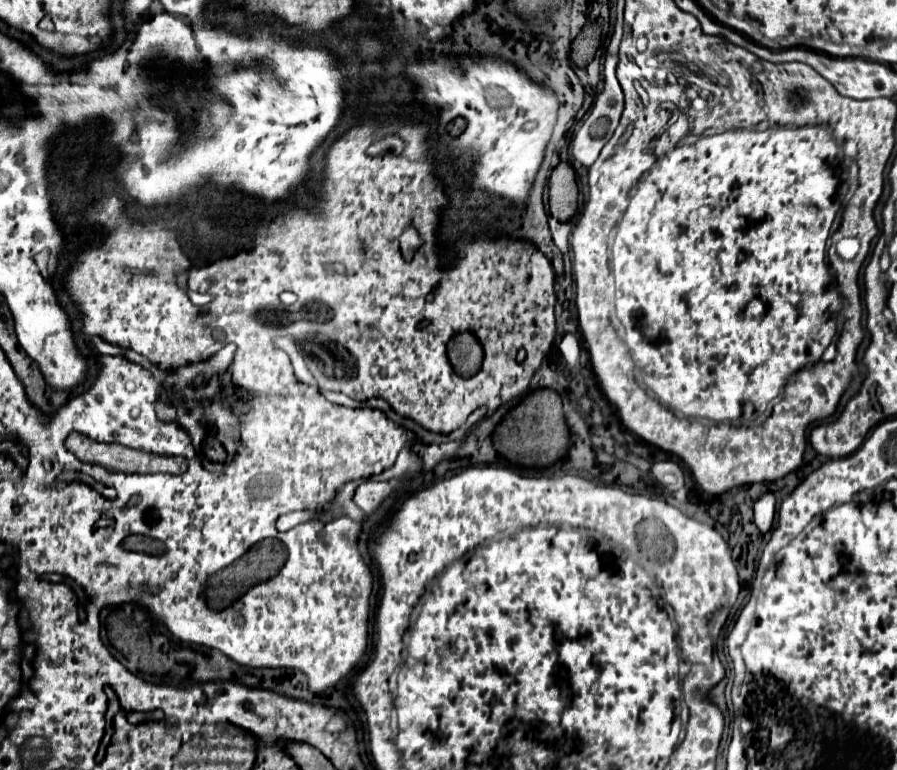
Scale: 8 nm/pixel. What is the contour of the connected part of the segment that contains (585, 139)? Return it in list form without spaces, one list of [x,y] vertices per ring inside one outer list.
[[[620,31],[614,33],[608,49],[606,49],[606,61],[604,61],[604,89],[602,93],[596,97],[594,101],[594,107],[588,115],[588,119],[582,123],[582,127],[576,131],[576,135],[572,137],[572,155],[576,161],[580,161],[582,165],[590,167],[598,155],[600,155],[600,149],[606,145],[606,141],[612,137],[614,129],[618,127],[618,121],[620,121],[620,113],[624,109],[624,95],[622,95],[622,89],[620,89],[620,83],[616,79],[616,65],[618,65],[618,45],[620,45]]]

